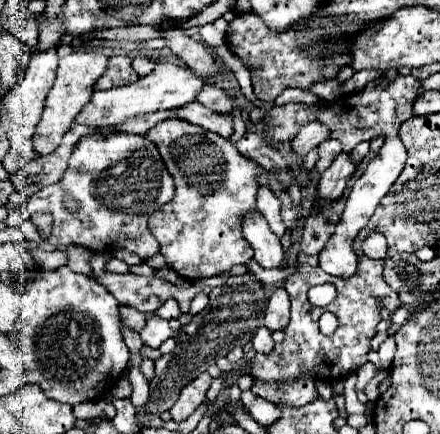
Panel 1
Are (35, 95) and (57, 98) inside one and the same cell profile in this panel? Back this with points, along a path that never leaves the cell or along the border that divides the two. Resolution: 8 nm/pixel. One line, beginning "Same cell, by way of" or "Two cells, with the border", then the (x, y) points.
Two cells, with the border (36, 155), (36, 152), (34, 151), (32, 145), (32, 137), (34, 134), (35, 126), (41, 119), (47, 94), (53, 87), (60, 57)

